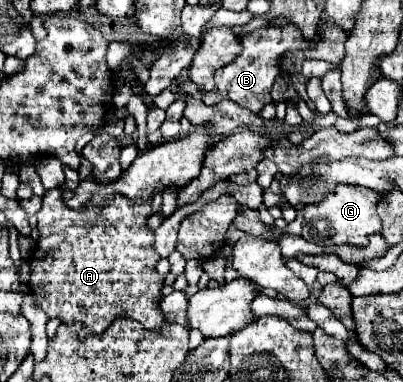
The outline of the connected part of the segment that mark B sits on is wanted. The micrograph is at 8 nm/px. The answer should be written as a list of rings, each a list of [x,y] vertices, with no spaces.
[[[282,25],[282,27],[262,27],[252,31],[250,35],[242,37],[242,53],[235,58],[234,61],[221,67],[215,71],[215,87],[214,91],[206,91],[202,101],[206,105],[216,105],[222,99],[231,99],[238,103],[244,109],[250,109],[252,113],[260,113],[264,105],[272,103],[270,97],[270,89],[274,83],[274,77],[280,73],[278,69],[278,57],[288,53],[288,51],[296,51],[296,49],[306,49],[312,47],[312,39],[306,39],[302,35],[302,31],[294,25]]]

